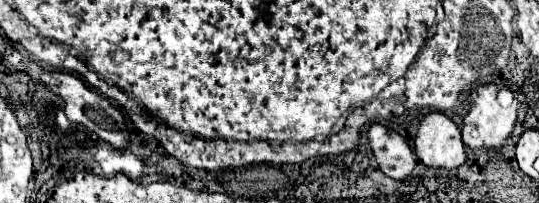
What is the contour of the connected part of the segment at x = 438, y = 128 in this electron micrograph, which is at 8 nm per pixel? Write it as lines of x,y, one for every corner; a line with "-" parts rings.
427,113
415,135
415,153
427,165
435,169
457,169
465,163
465,145
461,141
461,129
445,113

